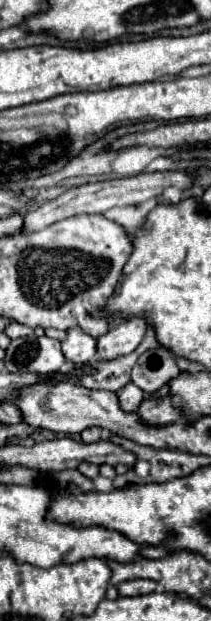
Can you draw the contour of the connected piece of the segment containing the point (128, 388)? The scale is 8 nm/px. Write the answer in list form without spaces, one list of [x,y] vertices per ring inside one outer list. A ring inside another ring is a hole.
[[[127,383],[127,385],[117,393],[117,397],[119,397],[119,403],[121,403],[123,411],[137,411],[139,405],[141,405],[141,401],[145,399],[145,393],[143,393],[137,385]]]

